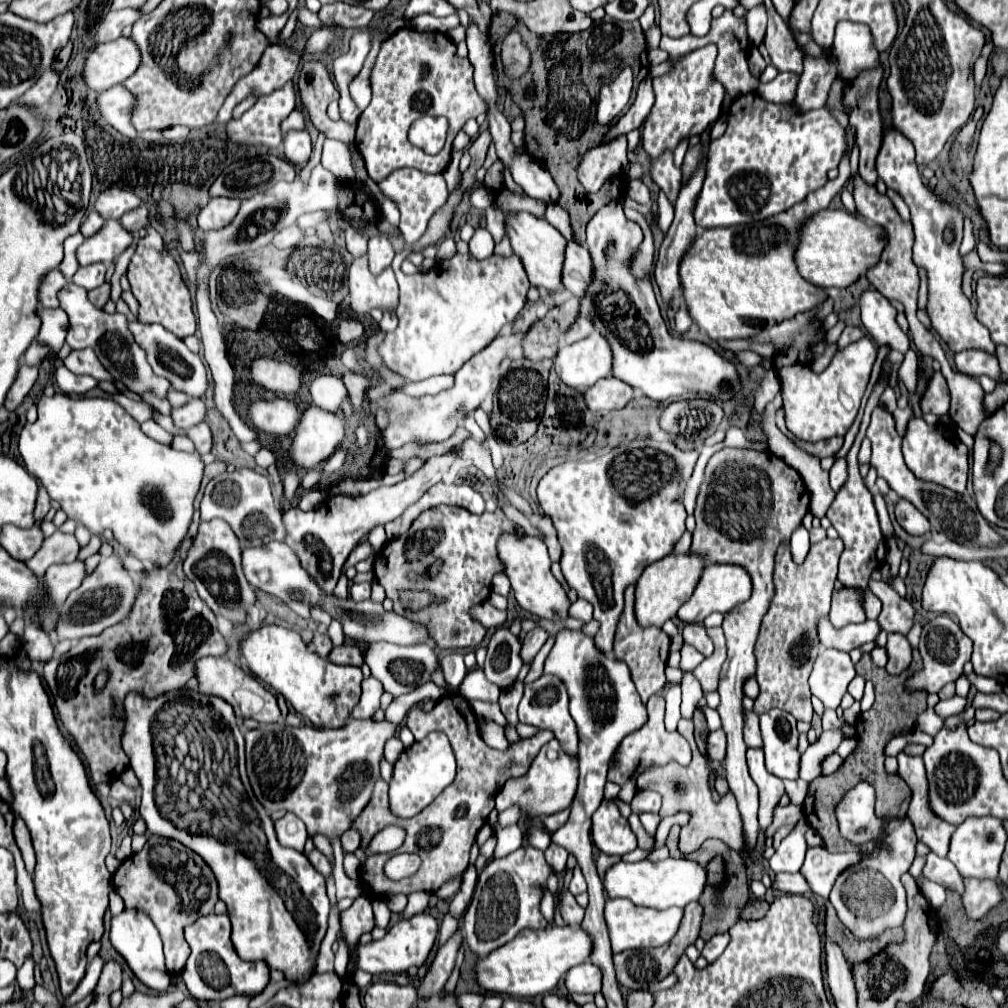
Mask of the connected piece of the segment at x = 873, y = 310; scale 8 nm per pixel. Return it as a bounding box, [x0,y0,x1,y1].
[861,291,909,353]

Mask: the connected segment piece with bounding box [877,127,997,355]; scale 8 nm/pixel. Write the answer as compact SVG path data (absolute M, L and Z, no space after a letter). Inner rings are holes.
M887 127L883 131L883 143L877 155L877 173L887 187L903 195L905 203L911 209L911 223L915 233L913 261L915 265L927 269L927 279L929 279L927 313L931 317L931 325L953 353L959 353L963 349L981 349L985 353L995 355L997 345L991 341L987 327L977 321L969 299L961 291L961 277L965 271L963 259L959 255L959 245L963 237L963 215L955 207L939 201L939 197L925 187L915 163L913 143L907 137L903 137L903 133L895 127ZM945 229L951 229L955 235L951 243L947 243L943 237Z

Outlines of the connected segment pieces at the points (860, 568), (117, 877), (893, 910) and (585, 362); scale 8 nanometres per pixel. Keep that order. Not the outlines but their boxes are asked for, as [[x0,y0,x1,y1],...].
[[827,387,885,619],[113,835,219,973],[829,819,915,939],[555,331,613,389]]

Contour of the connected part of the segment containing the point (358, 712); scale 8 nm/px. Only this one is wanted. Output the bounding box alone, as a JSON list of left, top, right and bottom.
[353,677,383,719]

